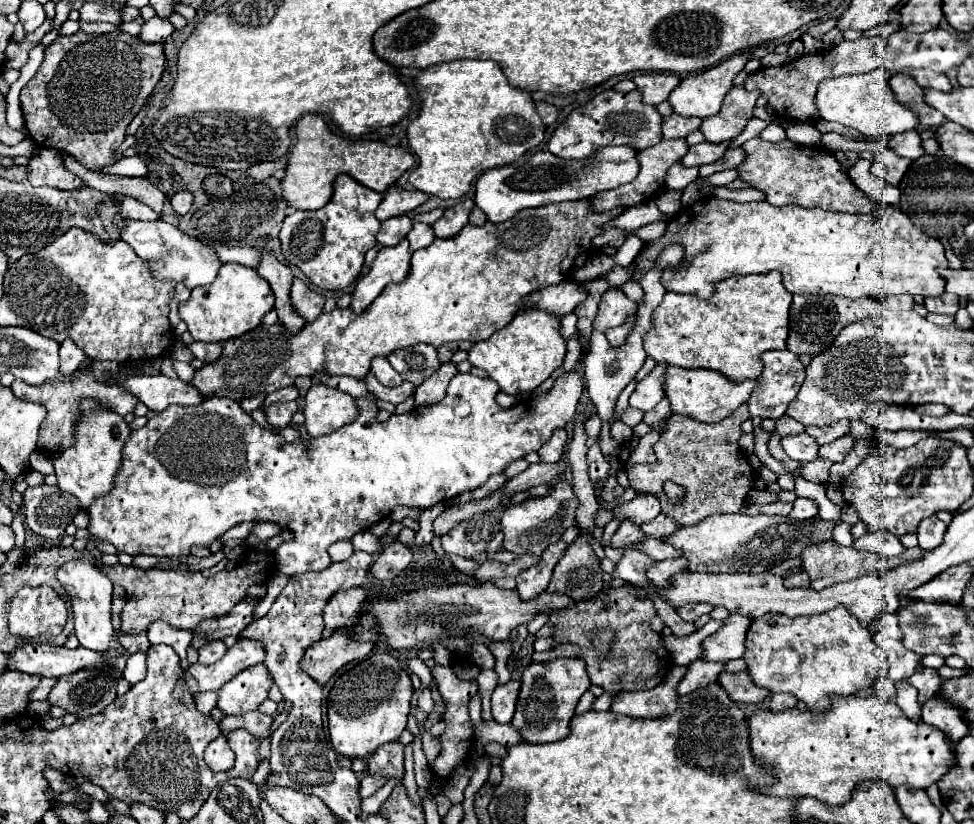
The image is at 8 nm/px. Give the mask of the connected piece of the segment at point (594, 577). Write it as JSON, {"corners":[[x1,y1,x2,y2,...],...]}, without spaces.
{"corners":[[577,537,555,565,551,583,547,587,551,593,567,593,575,599,583,599,603,589,603,569,591,545]]}

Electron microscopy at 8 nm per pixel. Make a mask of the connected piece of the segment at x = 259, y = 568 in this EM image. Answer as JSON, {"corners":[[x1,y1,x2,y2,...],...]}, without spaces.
{"corners":[[255,525,247,537,247,559,243,559,241,565,233,567,231,571,219,571,211,577,203,577,197,571,185,569,137,569,121,563,105,567,105,575,113,583,121,583,125,591,131,591,135,595,135,599,127,601,121,613,123,631,137,635,141,631,147,631,147,627,159,619,179,629,195,629,203,619,227,615,239,601,245,599,251,585,263,585,275,573,275,555,265,547,265,543,279,533,279,525]]}

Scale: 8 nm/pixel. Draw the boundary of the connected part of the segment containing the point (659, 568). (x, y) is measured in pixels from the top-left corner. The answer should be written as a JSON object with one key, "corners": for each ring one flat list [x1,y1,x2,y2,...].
{"corners":[[683,557,667,559,667,561,657,561,655,565,647,567,647,575,651,577,651,581,655,581,659,585,669,585,669,579,675,573,685,571,685,565,687,565,687,559,683,559]]}

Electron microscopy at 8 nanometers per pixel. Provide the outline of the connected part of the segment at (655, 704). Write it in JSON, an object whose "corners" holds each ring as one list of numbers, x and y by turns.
{"corners":[[675,665,667,675,667,679,655,689,615,695,609,711,631,715,631,717,649,717,649,719,673,713,677,709,677,697,679,697,675,687,685,673,687,673,687,667]]}

